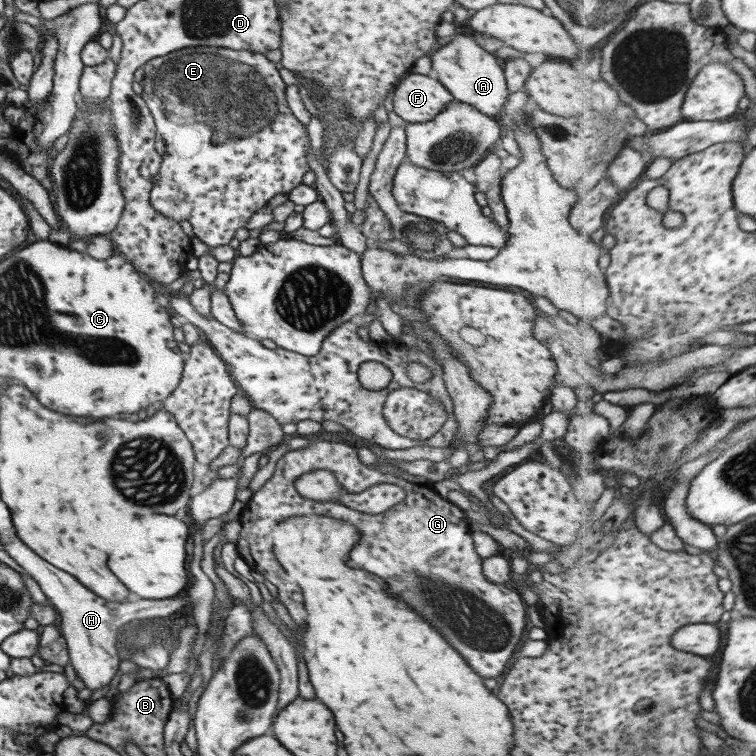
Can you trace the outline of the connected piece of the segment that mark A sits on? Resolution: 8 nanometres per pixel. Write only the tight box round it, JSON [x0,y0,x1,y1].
[429,34,508,117]

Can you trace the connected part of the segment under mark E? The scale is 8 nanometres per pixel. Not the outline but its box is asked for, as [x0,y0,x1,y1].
[140,47,308,247]

